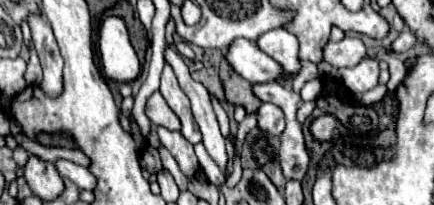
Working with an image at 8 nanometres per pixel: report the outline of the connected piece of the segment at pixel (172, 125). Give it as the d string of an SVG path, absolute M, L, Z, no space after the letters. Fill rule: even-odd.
M156 91L148 103L146 103L146 115L154 125L172 129L172 131L180 131L180 119L174 115L174 111L168 107L168 103L164 101L164 97Z

